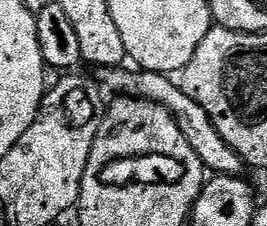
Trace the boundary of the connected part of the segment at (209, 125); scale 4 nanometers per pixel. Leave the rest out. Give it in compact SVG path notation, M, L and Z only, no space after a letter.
M124 65L99 68L98 82L101 88L108 90L109 87L113 91L111 94L116 97L145 99L165 107L174 117L178 129L182 129L186 141L190 141L190 149L194 149L194 153L198 153L198 161L202 161L204 168L213 176L235 175L240 177L245 174L243 172L246 171L244 159L238 157L238 153L234 153L234 149L230 149L230 145L226 145L226 141L222 141L222 133L218 133L218 129L214 129L214 121L210 121L206 109L202 109L202 105L198 105L198 101L186 97L186 93L175 78L153 71L139 69L127 71L126 68L127 66Z

